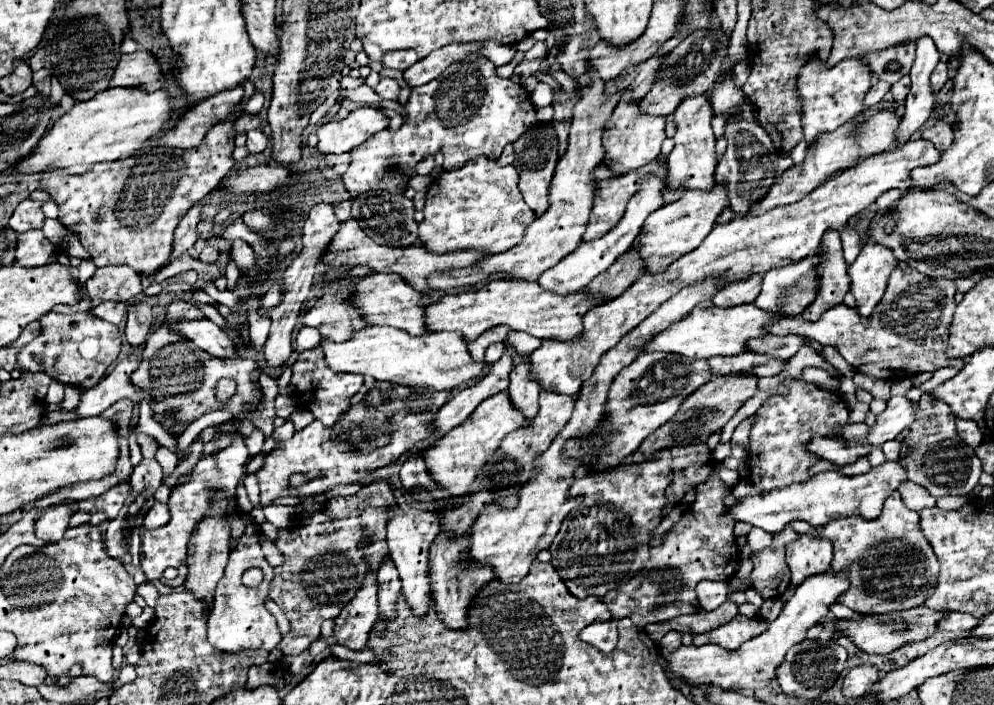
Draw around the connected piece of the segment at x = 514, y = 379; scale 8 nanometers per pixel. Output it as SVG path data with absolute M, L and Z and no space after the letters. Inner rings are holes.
M513 354L513 362L515 362L515 368L511 374L509 398L513 406L517 406L517 410L525 416L525 426L529 426L531 420L537 416L537 410L539 410L537 398L541 390L529 374L529 358L519 358L517 354Z

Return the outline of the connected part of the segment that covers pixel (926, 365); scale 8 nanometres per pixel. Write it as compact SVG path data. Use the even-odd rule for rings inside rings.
M913 268L907 270L893 270L889 284L887 284L887 292L883 296L883 300L875 306L871 318L861 318L857 314L855 308L847 308L843 306L835 306L831 310L827 310L823 314L823 318L819 318L817 322L805 322L801 316L797 318L779 318L773 320L765 326L767 334L775 334L775 336L787 336L787 334L795 334L795 336L805 336L805 338L813 338L817 342L821 342L823 346L835 346L839 350L839 354L861 374L867 376L883 376L887 372L893 374L893 378L897 378L899 372L907 372L907 376L913 374L921 374L921 372L935 372L939 368L945 366L953 366L953 368L963 368L963 360L951 360L945 356L945 348L947 348L947 336L949 336L949 326L951 326L951 318L955 312L955 282L949 278L931 278L925 276Z

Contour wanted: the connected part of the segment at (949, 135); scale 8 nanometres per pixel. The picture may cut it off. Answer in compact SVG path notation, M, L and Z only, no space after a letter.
M937 120L937 122L927 124L927 126L923 128L923 132L919 130L915 138L929 140L929 142L933 142L933 146L935 146L939 152L943 152L943 150L947 150L947 148L951 146L951 142L953 142L953 126L947 124L945 120Z

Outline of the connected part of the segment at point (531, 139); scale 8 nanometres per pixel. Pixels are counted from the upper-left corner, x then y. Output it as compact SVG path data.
M543 126L543 128L537 128L537 130L525 132L523 136L519 136L519 140L513 144L513 148L515 148L515 162L513 162L513 166L519 172L519 190L523 194L523 200L535 212L535 216L541 216L547 210L549 182L553 178L555 164L559 160L555 130L551 126Z

